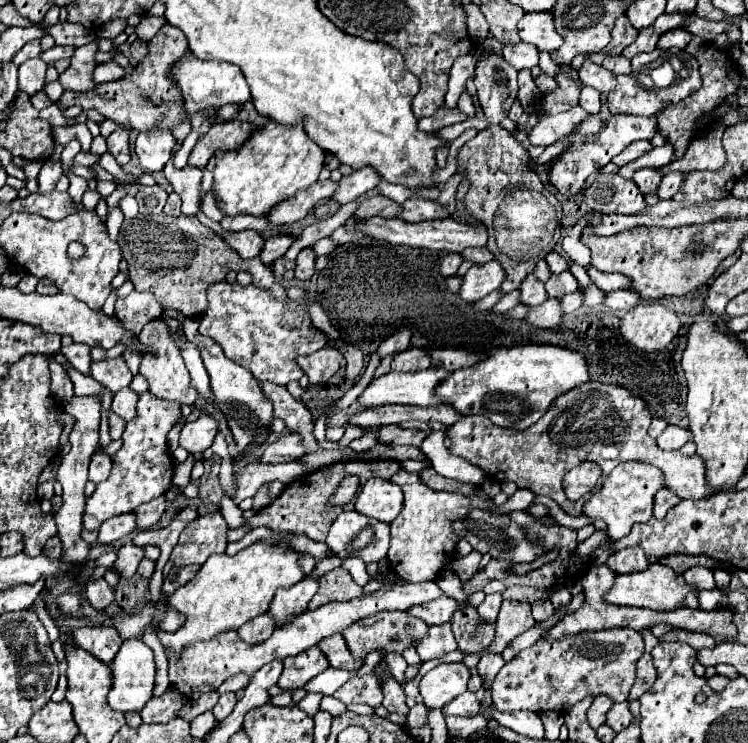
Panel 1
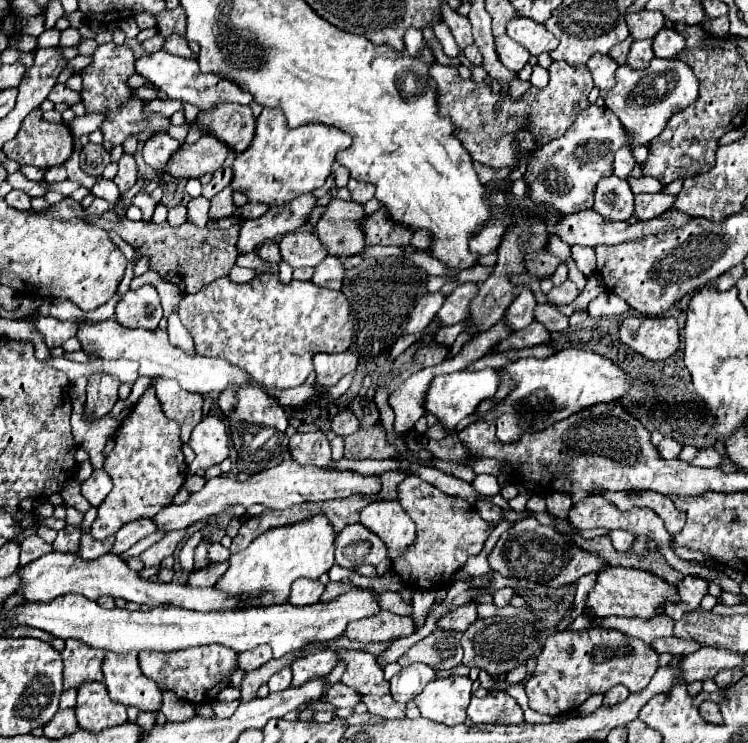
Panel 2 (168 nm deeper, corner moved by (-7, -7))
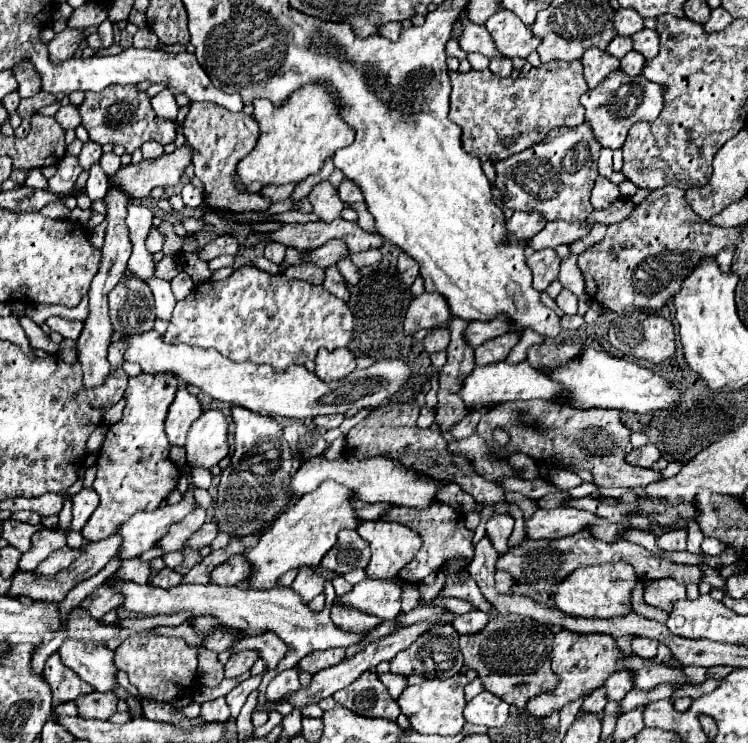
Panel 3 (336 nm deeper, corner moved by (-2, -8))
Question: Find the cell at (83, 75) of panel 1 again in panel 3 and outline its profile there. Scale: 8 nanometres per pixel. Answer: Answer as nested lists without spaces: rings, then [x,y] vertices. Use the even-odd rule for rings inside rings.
[[[110,84],[104,88],[104,92],[88,92],[84,102],[78,106],[78,112],[82,116],[82,126],[88,130],[92,142],[122,144],[128,154],[138,150],[148,140],[156,140],[166,146],[176,138],[176,122],[156,116],[148,94],[140,92],[136,86]]]

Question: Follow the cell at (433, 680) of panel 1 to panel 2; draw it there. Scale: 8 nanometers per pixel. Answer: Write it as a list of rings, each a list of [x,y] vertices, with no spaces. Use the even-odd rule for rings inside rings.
[[[453,675],[449,679],[435,679],[413,699],[421,717],[449,727],[465,721],[465,711],[471,699],[471,679]]]

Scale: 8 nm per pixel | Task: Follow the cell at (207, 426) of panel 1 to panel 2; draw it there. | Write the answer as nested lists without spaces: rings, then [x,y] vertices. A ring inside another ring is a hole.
[[[213,415],[203,417],[203,421],[191,433],[189,447],[195,451],[195,461],[189,465],[189,473],[219,465],[229,455],[225,423]]]

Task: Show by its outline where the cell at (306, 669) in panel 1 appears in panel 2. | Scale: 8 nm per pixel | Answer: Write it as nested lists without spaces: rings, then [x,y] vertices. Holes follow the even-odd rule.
[[[317,651],[313,655],[301,657],[297,661],[293,661],[291,669],[293,669],[293,687],[299,687],[301,683],[305,683],[311,677],[325,677],[331,673],[331,669],[339,663],[337,659],[339,655],[335,651]]]

